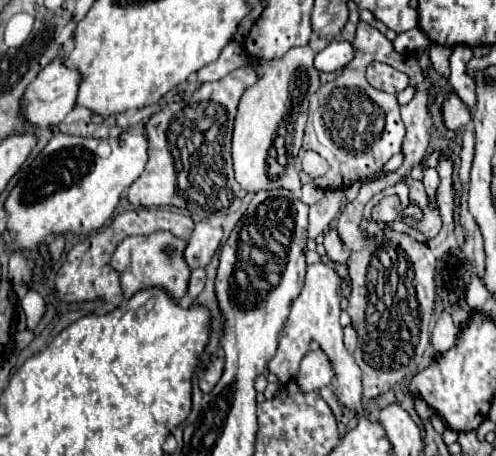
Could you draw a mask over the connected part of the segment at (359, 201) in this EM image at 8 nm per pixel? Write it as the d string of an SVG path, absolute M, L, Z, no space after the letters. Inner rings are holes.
M426 77L420 85L416 85L414 99L408 105L400 105L400 115L406 125L406 137L402 153L406 155L400 169L390 173L388 177L364 185L358 197L346 205L346 209L338 217L338 235L342 243L346 243L352 251L348 259L348 271L352 279L352 295L348 299L348 313L352 317L352 325L358 331L358 347L354 351L354 359L362 369L362 387L364 399L376 399L378 395L390 391L394 385L402 383L408 375L414 375L420 369L424 359L424 351L430 345L428 339L428 321L432 319L434 309L434 269L436 257L432 251L406 233L384 233L374 239L366 239L360 231L362 213L366 207L366 199L372 199L386 187L396 185L404 177L408 177L414 163L422 163L424 153L430 143L428 129L428 105L430 105L430 89L432 81Z

